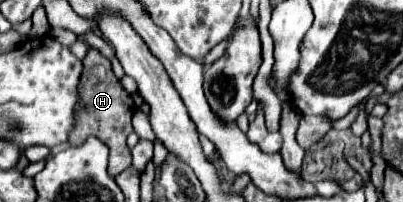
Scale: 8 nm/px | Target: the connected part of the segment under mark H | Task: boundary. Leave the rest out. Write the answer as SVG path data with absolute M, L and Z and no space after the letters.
M85 56L79 82L79 108L75 108L75 128L67 142L71 146L79 146L83 144L83 140L87 140L87 136L97 136L109 148L107 172L115 178L119 172L131 166L131 152L125 140L133 132L133 112L135 104L131 96L123 90L119 78L113 74L111 62L105 56Z

